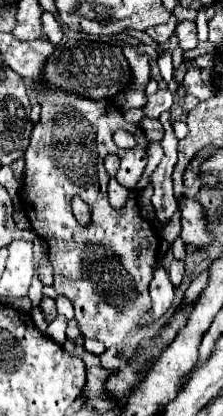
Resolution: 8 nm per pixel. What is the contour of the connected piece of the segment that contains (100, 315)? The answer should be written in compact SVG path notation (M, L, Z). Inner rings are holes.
M39 89L37 101L41 105L41 115L25 151L21 209L31 221L37 237L49 245L47 255L53 265L53 289L73 303L83 337L97 339L105 343L105 347L119 347L125 337L141 325L143 315L151 311L149 283L159 237L151 223L141 217L137 195L133 195L147 165L149 141L141 127L127 123L111 101L93 101L59 89ZM115 129L131 131L137 137L137 149L117 149L113 143ZM111 153L119 155L121 161L117 181L131 193L121 209L111 207L107 201L109 175L103 167L103 159ZM75 195L91 207L93 223L89 227L81 227L73 217L71 201Z

